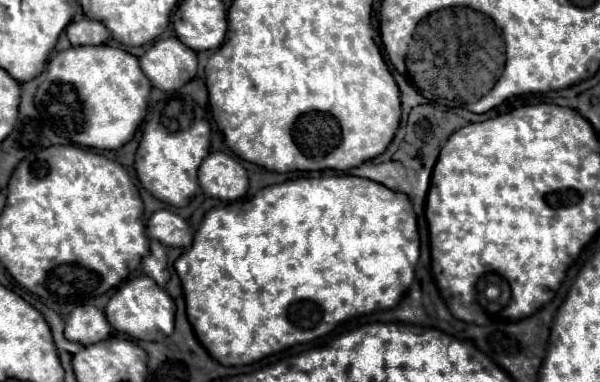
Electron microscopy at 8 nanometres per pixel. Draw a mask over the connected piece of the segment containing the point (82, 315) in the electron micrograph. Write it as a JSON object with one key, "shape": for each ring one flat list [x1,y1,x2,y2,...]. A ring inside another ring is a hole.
{"shape":[[78,306,66,320,64,336,78,344,96,344,112,334,104,312,96,306]]}

